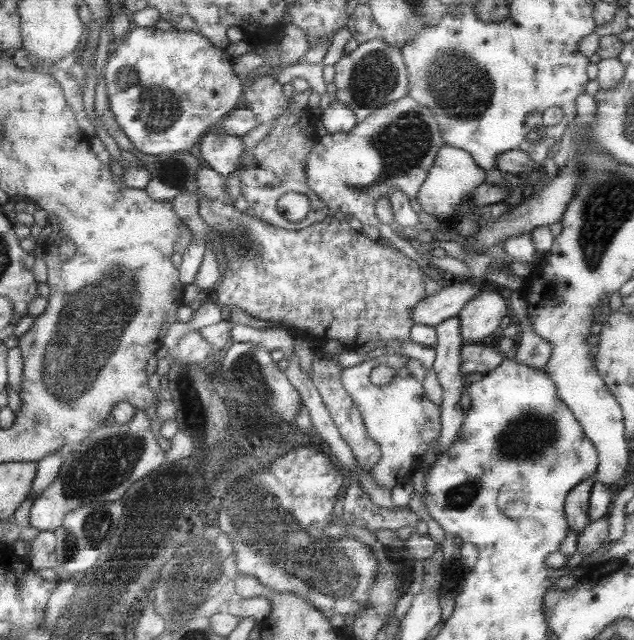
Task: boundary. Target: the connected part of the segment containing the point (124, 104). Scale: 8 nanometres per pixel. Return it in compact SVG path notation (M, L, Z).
M134 27L134 29L119 43L112 47L110 56L105 64L104 78L106 79L107 92L111 110L116 116L118 123L121 125L123 132L132 140L132 143L145 154L153 154L153 156L171 154L175 152L186 152L191 150L199 140L205 135L217 129L222 120L239 106L243 106L244 90L248 85L248 80L241 80L237 76L234 66L232 65L233 58L229 57L224 48L217 48L207 36L203 36L199 32L179 31L171 28L167 31L161 31L156 27Z

